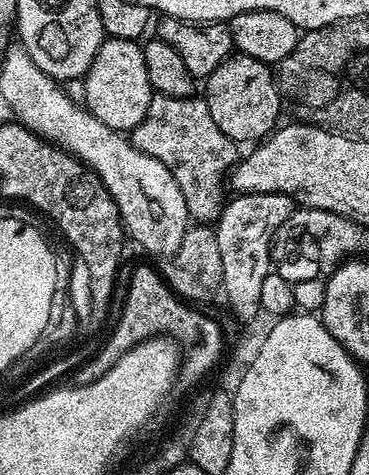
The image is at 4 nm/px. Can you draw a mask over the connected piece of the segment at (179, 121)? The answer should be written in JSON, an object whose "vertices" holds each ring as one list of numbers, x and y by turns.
{"vertices":[[155,93,154,98,150,100,148,115,136,128,129,130,130,142,144,155,152,155,152,159,160,159,168,171,180,183,180,191,184,191,184,203,190,212,190,220,194,223,214,223,217,222,222,213,224,196,222,197,222,185,224,189,224,178,230,170,238,164,240,160,239,146,220,127,216,127,212,119,212,111,208,111,208,103,201,96,191,95,188,97,173,97,163,93]]}

